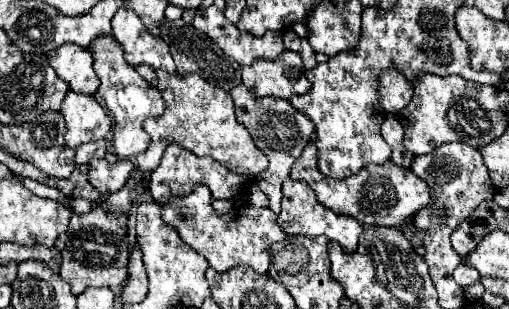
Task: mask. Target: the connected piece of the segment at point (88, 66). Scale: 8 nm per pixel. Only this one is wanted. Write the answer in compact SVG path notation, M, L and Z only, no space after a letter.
M64 44L50 52L48 62L54 66L56 74L70 84L70 90L94 96L100 86L100 78L92 68L92 56L86 48L76 44Z

